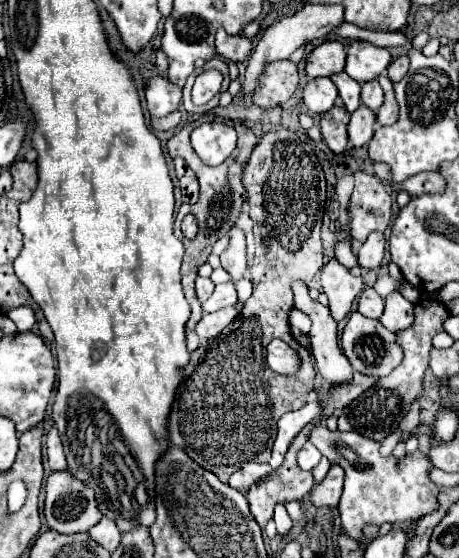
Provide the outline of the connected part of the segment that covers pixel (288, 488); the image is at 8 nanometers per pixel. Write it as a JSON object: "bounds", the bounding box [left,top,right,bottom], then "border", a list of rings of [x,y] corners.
{"bounds":[248,423,314,527],"border":[[[314,423],[306,425],[306,427],[296,435],[296,439],[292,441],[292,445],[290,445],[290,449],[288,449],[288,453],[286,453],[286,459],[284,459],[282,467],[278,467],[278,469],[272,471],[268,477],[264,477],[264,481],[258,481],[258,483],[254,483],[254,485],[250,487],[250,491],[248,491],[248,503],[250,503],[250,511],[252,511],[252,515],[254,515],[254,519],[258,521],[260,527],[264,527],[264,525],[268,523],[268,519],[270,519],[272,513],[274,513],[274,505],[276,505],[276,503],[286,503],[286,501],[294,501],[294,499],[300,501],[300,499],[306,497],[306,495],[310,493],[310,489],[314,487],[314,477],[312,477],[312,473],[300,469],[298,463],[296,463],[296,453],[298,453],[298,449],[302,447],[302,441],[306,441],[308,429],[310,429],[312,425],[314,425]]]}

